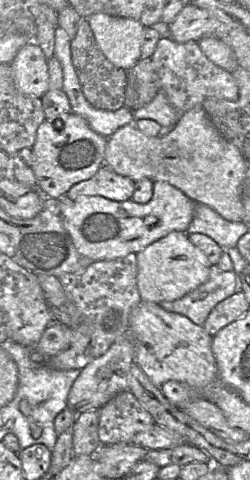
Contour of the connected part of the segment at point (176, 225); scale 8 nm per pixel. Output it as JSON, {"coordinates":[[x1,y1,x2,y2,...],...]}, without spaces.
{"coordinates":[[155,181,153,196,146,204,132,199,118,202,101,196,81,197,76,201,64,198,63,226,81,255,93,262,111,260,137,254,173,231,187,232,194,214,194,203,170,183]]}

